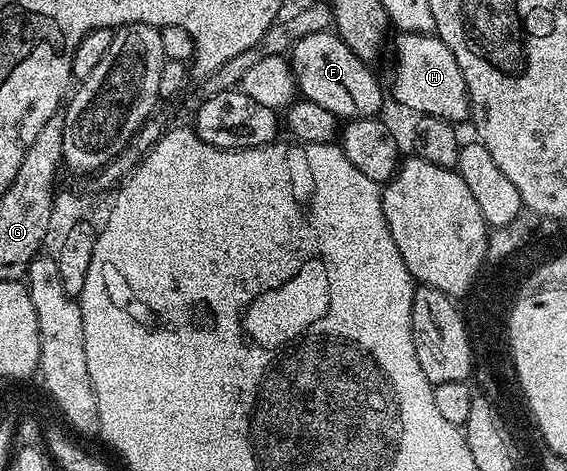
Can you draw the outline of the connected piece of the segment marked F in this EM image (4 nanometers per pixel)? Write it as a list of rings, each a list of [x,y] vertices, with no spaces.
[[[326,30],[303,37],[290,49],[289,62],[300,96],[314,101],[338,119],[367,119],[381,113],[383,93],[368,69],[370,66],[336,32]]]

